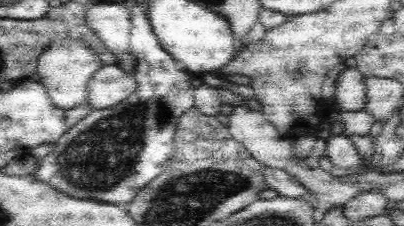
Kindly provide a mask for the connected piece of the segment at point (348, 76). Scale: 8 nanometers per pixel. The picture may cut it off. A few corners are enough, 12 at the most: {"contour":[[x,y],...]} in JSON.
{"contour":[[347,68],[336,80],[337,111],[357,112],[366,102],[364,76]]}

